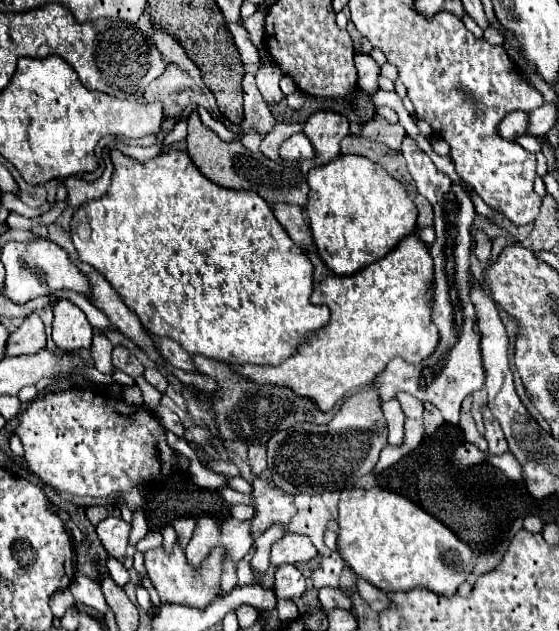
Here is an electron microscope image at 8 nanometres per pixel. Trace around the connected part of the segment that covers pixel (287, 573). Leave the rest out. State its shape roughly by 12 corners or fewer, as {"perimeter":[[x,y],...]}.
{"perimeter":[[292,564],[276,572],[276,598],[300,598],[306,578]]}

